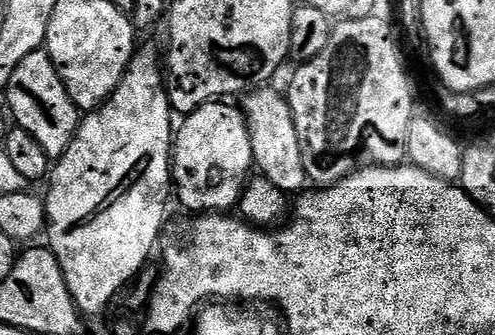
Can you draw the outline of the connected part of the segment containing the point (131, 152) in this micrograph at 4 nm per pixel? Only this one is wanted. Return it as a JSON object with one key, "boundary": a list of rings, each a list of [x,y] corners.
{"boundary":[[[147,46],[136,49],[131,58],[129,68],[121,80],[121,84],[111,93],[110,98],[103,103],[97,110],[92,110],[80,121],[77,132],[69,144],[69,148],[54,163],[53,169],[49,174],[51,187],[45,193],[47,204],[47,229],[45,231],[46,245],[55,254],[57,264],[61,264],[61,272],[65,276],[65,284],[69,288],[69,294],[73,296],[75,307],[78,308],[80,315],[95,318],[98,314],[103,314],[107,310],[107,305],[126,288],[127,282],[134,283],[138,279],[143,266],[151,258],[151,249],[155,246],[155,241],[160,241],[165,227],[168,225],[167,201],[173,198],[173,179],[171,177],[171,156],[173,153],[173,111],[171,102],[167,99],[165,89],[165,74],[161,69],[161,54],[158,54],[153,47]]]}

